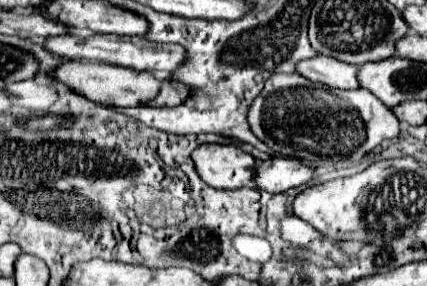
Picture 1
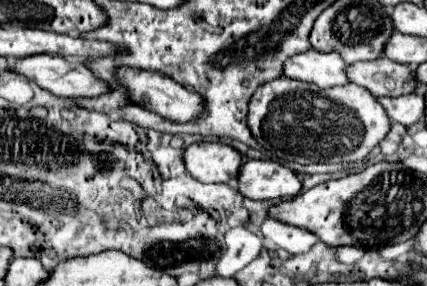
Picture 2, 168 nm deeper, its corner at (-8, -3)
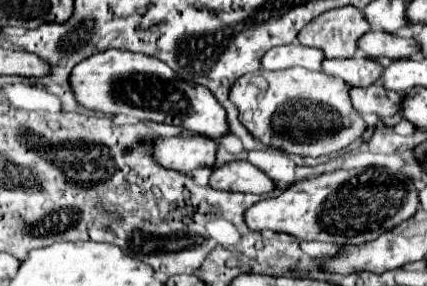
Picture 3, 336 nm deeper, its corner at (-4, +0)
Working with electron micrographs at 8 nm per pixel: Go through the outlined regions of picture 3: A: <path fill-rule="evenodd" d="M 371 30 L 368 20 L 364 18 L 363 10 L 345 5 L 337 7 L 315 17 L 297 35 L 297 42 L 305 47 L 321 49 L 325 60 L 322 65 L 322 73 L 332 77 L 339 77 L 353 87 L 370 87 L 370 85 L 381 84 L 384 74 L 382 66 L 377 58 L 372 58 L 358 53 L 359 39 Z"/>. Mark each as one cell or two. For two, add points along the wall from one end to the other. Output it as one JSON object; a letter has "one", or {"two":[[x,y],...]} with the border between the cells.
{"A":{"two":[[357,53],[349,57],[333,56],[325,58]]}}

